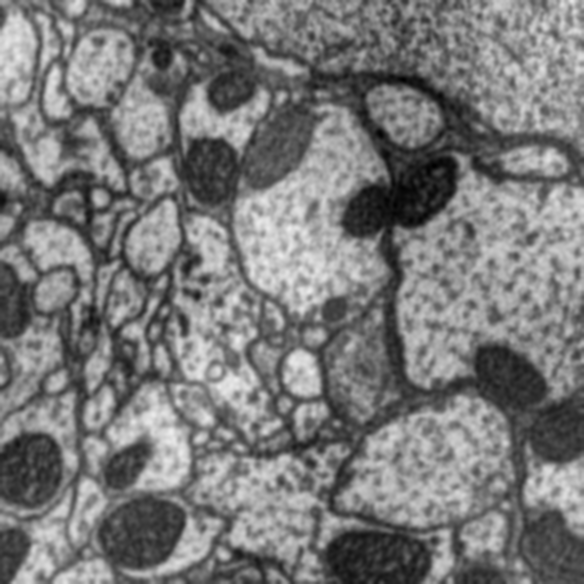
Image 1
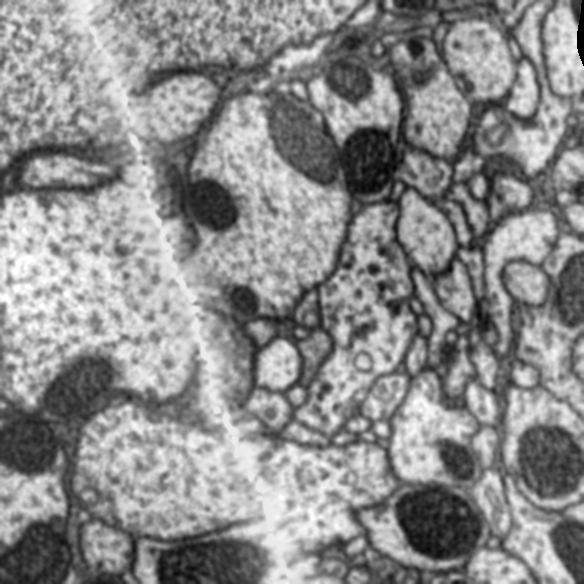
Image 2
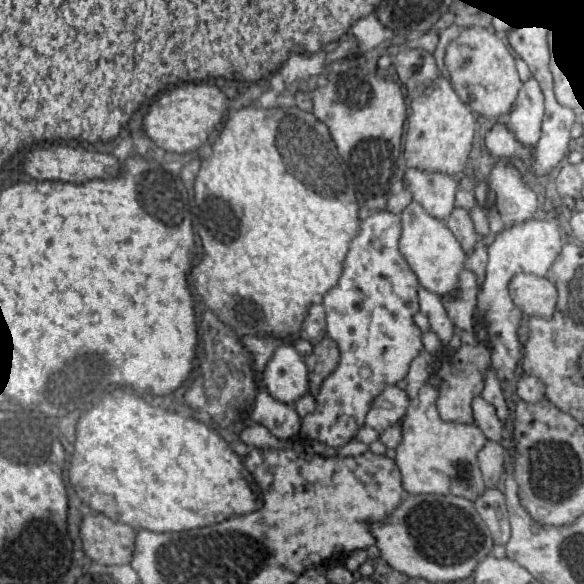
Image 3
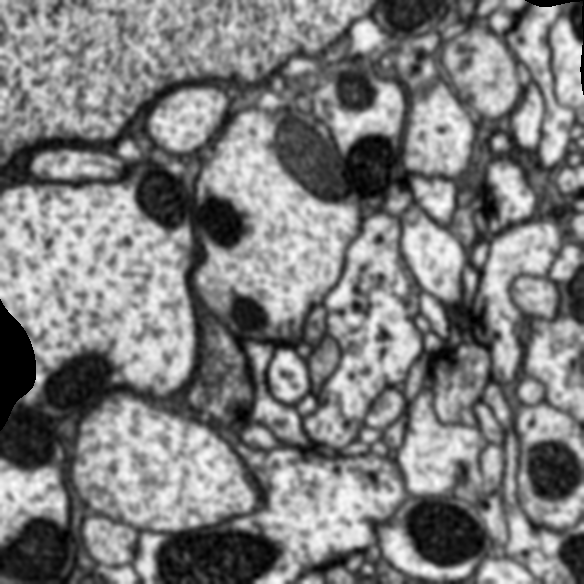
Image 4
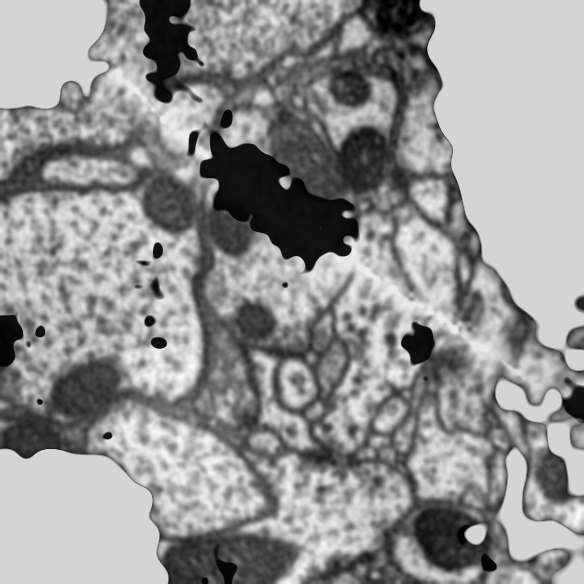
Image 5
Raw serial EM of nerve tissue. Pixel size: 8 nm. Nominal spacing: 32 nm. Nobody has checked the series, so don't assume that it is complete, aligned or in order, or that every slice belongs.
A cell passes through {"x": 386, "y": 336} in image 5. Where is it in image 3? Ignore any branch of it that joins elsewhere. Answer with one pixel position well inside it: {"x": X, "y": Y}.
{"x": 370, "y": 315}

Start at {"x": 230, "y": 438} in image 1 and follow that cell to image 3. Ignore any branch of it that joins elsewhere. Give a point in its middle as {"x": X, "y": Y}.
{"x": 367, "y": 435}

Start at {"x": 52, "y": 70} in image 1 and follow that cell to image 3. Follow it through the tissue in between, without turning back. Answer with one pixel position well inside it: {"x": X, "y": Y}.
{"x": 526, "y": 120}

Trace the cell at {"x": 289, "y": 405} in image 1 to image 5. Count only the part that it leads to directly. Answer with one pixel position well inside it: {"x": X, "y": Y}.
{"x": 315, "y": 411}

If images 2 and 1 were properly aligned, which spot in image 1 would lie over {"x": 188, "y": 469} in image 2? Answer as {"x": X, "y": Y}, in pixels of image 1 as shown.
{"x": 399, "y": 460}

